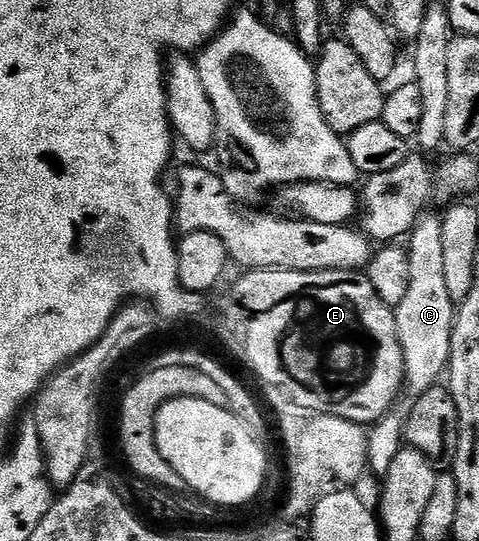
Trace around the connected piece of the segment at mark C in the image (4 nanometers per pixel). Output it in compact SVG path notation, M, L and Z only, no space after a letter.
M433 213L423 214L408 235L407 256L412 280L404 300L400 300L396 307L396 324L406 369L404 390L407 395L410 393L411 399L419 398L428 392L428 388L439 385L445 375L450 362L450 341L456 313L456 303L448 296L444 280L442 219Z

